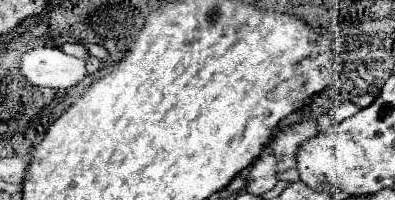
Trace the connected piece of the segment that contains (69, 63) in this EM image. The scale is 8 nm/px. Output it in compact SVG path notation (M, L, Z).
M35 47L35 49L27 51L27 53L23 53L19 67L21 67L23 77L27 77L37 87L69 89L69 87L75 87L81 79L87 77L85 61L83 59L77 59L77 57L71 57L71 55L65 55L57 47Z

